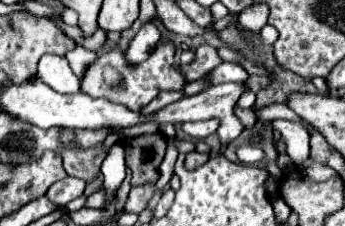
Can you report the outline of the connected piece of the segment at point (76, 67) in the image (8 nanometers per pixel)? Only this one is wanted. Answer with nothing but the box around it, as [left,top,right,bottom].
[66,44,96,78]

